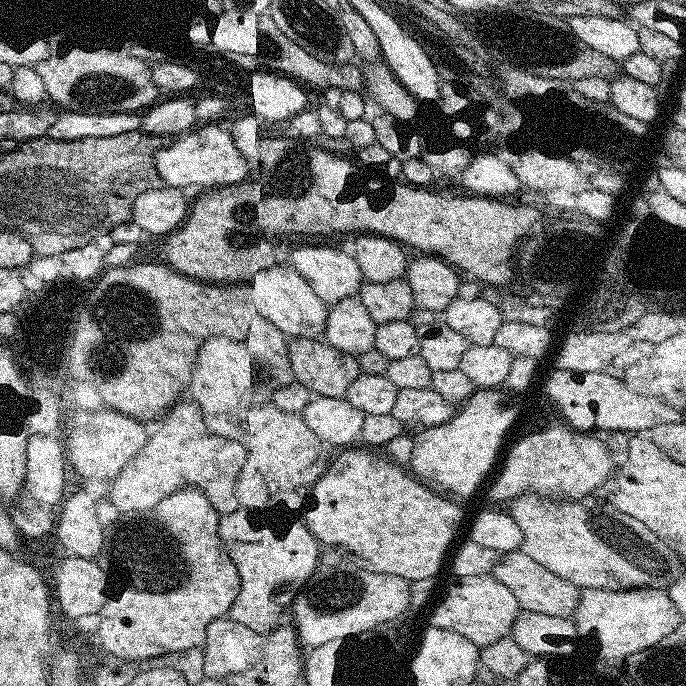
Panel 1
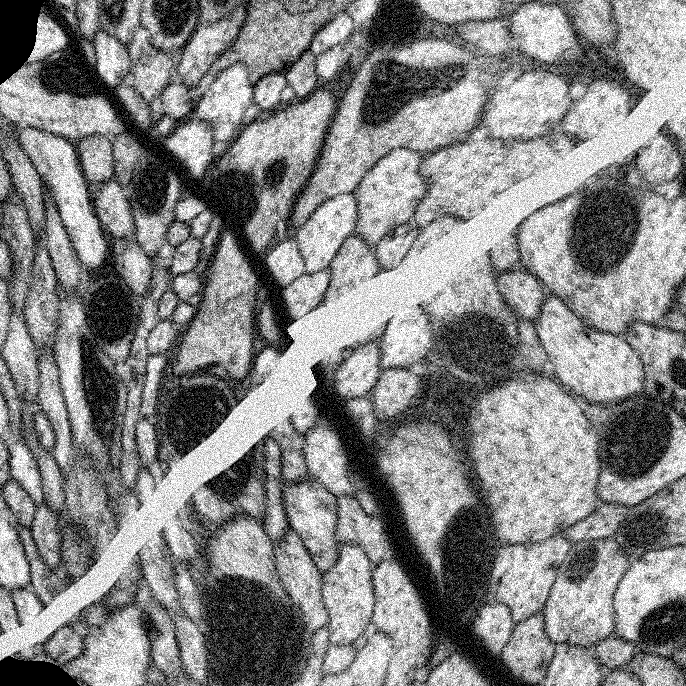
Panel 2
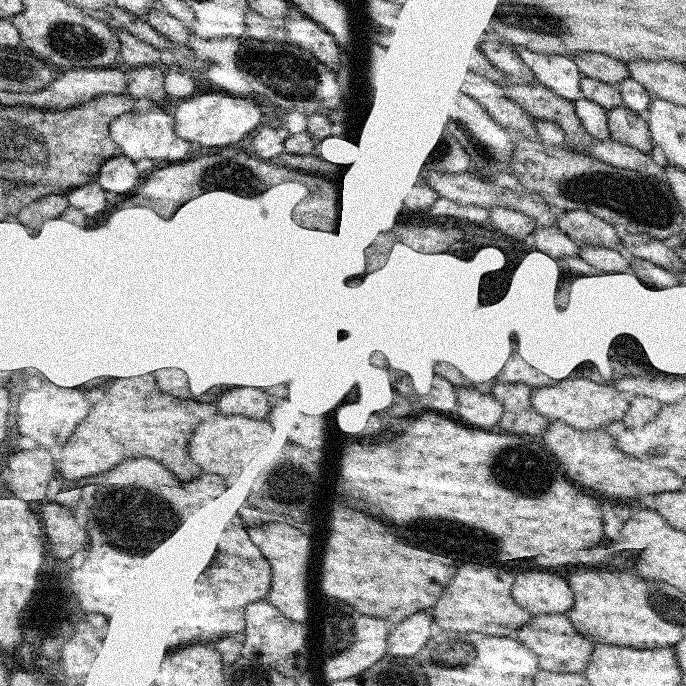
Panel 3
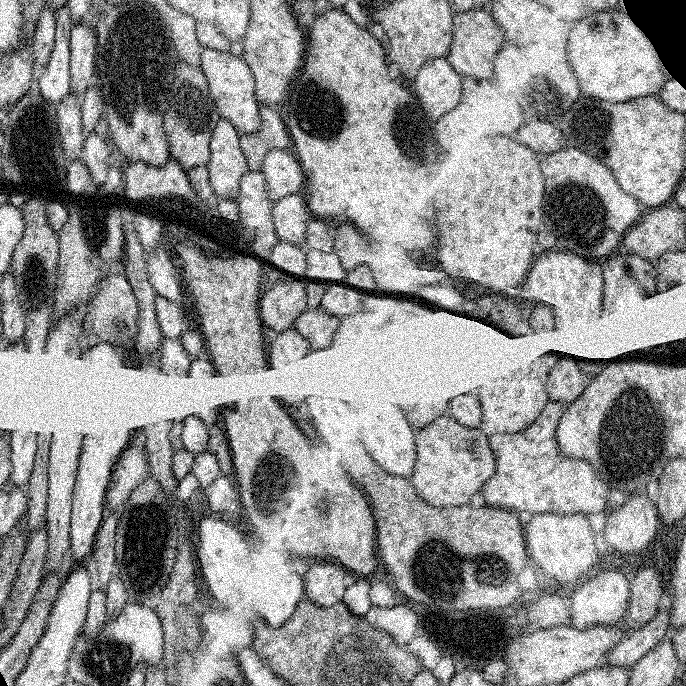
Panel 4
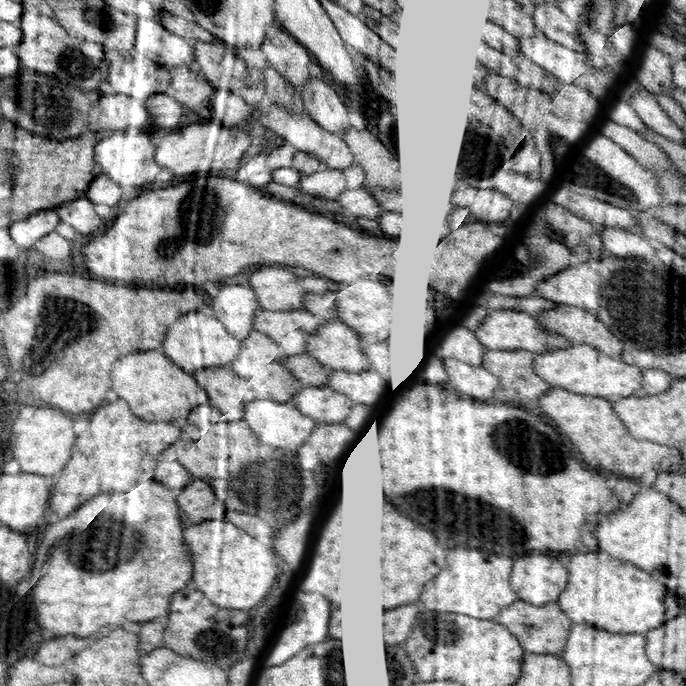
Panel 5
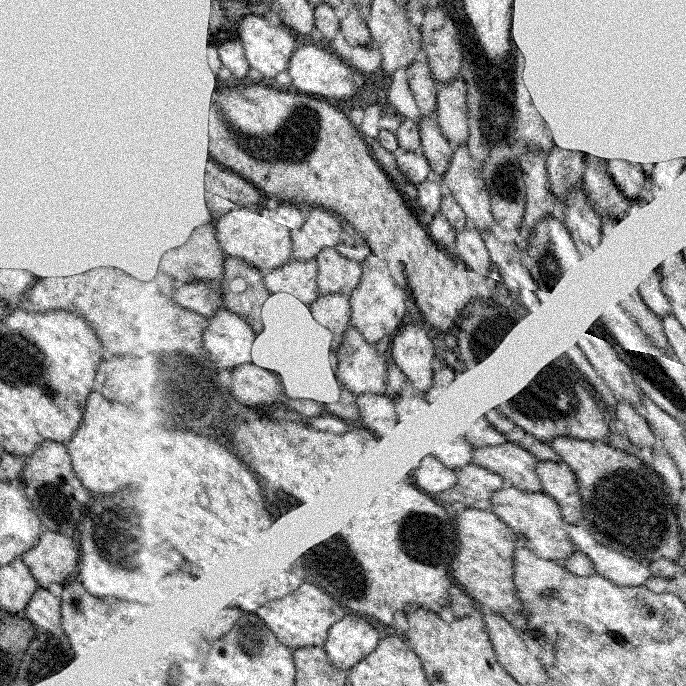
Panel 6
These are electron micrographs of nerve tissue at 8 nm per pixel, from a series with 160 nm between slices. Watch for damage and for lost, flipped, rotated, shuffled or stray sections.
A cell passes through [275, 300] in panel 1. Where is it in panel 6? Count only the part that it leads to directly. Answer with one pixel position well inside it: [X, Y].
[262, 241]

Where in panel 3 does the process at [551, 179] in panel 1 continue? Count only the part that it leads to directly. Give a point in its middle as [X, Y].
[512, 224]

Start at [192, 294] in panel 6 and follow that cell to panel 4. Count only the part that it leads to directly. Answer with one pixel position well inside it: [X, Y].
[465, 408]

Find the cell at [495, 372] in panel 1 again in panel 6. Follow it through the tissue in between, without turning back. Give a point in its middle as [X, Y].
[380, 416]

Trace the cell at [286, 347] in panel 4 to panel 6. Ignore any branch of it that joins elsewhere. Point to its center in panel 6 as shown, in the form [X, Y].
[320, 231]

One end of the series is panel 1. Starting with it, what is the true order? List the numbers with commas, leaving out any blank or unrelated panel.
1, 4, 3, 2, 5, 6

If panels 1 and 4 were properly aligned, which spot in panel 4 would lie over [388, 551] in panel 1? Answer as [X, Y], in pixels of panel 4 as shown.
[510, 185]

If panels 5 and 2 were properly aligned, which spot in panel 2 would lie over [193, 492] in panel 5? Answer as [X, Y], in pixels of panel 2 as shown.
[518, 275]

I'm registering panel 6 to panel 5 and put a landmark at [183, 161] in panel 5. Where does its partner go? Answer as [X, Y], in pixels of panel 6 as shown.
[318, 80]

